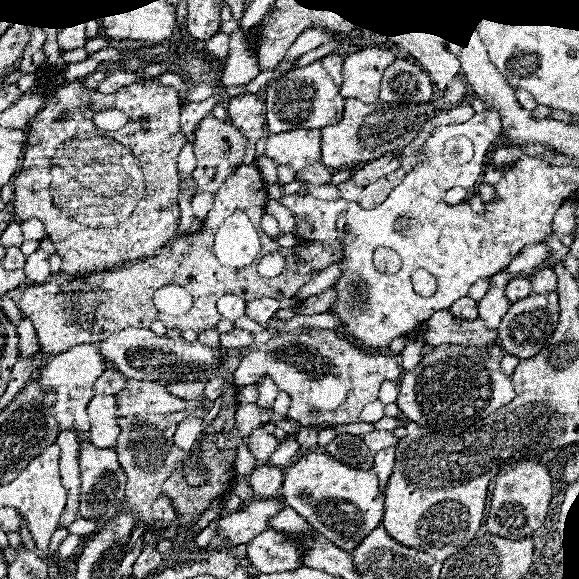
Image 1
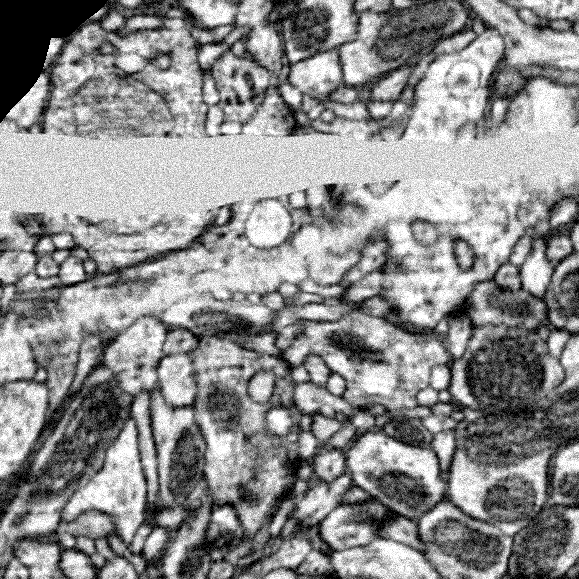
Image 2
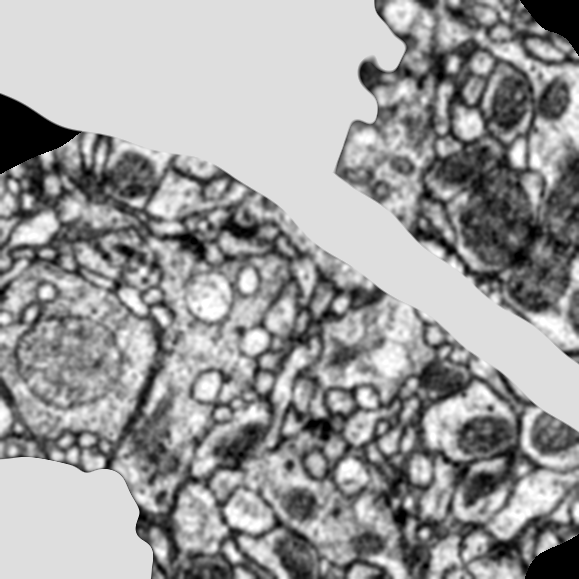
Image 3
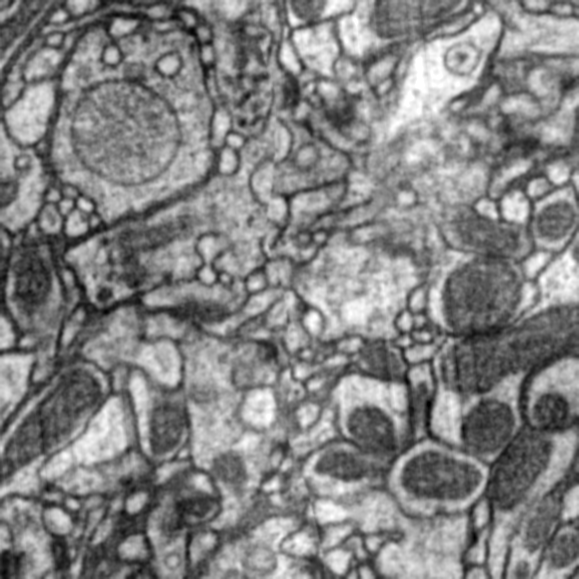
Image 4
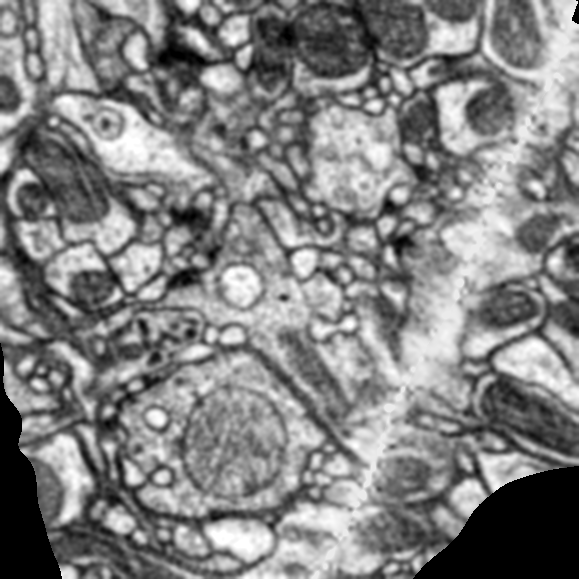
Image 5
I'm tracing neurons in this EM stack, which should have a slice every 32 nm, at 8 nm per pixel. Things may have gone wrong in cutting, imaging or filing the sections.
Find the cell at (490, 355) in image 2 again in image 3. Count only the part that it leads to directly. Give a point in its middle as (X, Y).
(492, 222)

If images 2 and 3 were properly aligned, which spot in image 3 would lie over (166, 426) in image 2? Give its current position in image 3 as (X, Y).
(267, 553)

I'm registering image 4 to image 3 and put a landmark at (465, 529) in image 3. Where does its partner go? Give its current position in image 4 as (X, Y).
(302, 526)

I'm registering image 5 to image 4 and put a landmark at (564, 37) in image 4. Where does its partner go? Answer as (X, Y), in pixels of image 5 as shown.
(58, 30)

